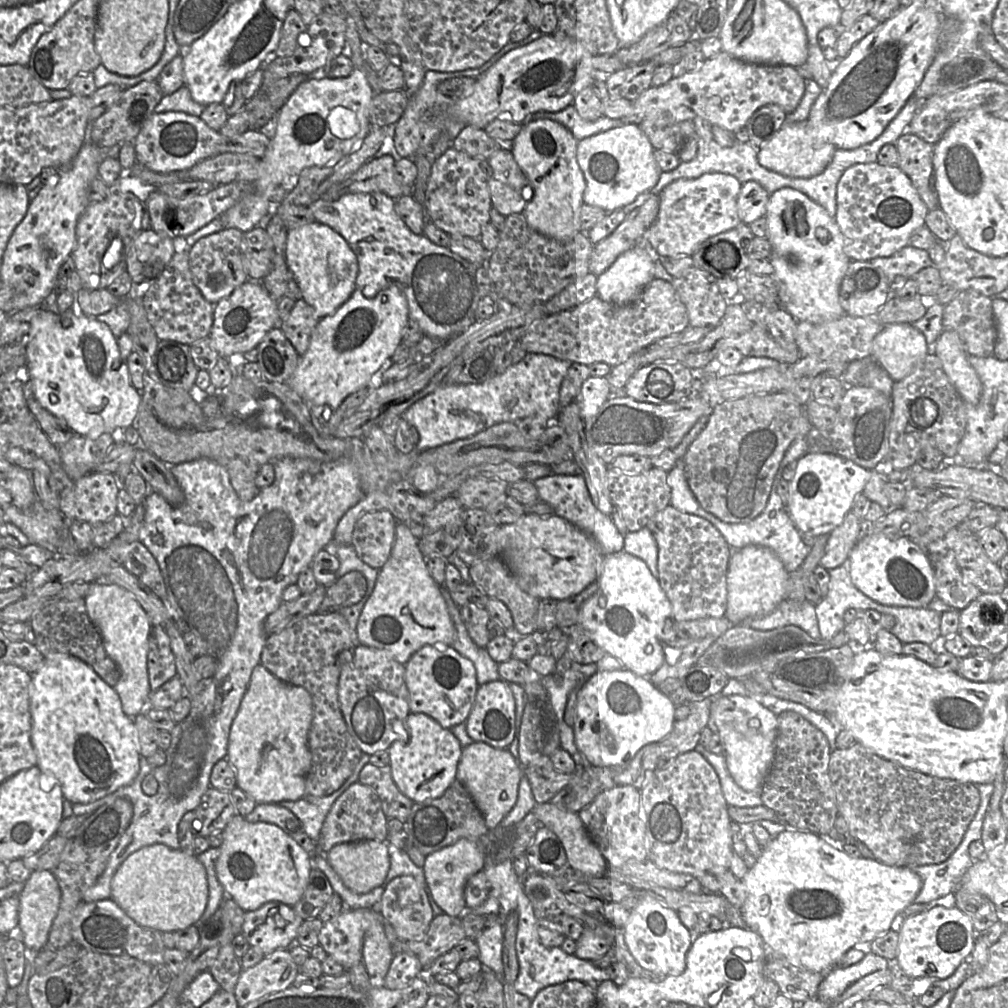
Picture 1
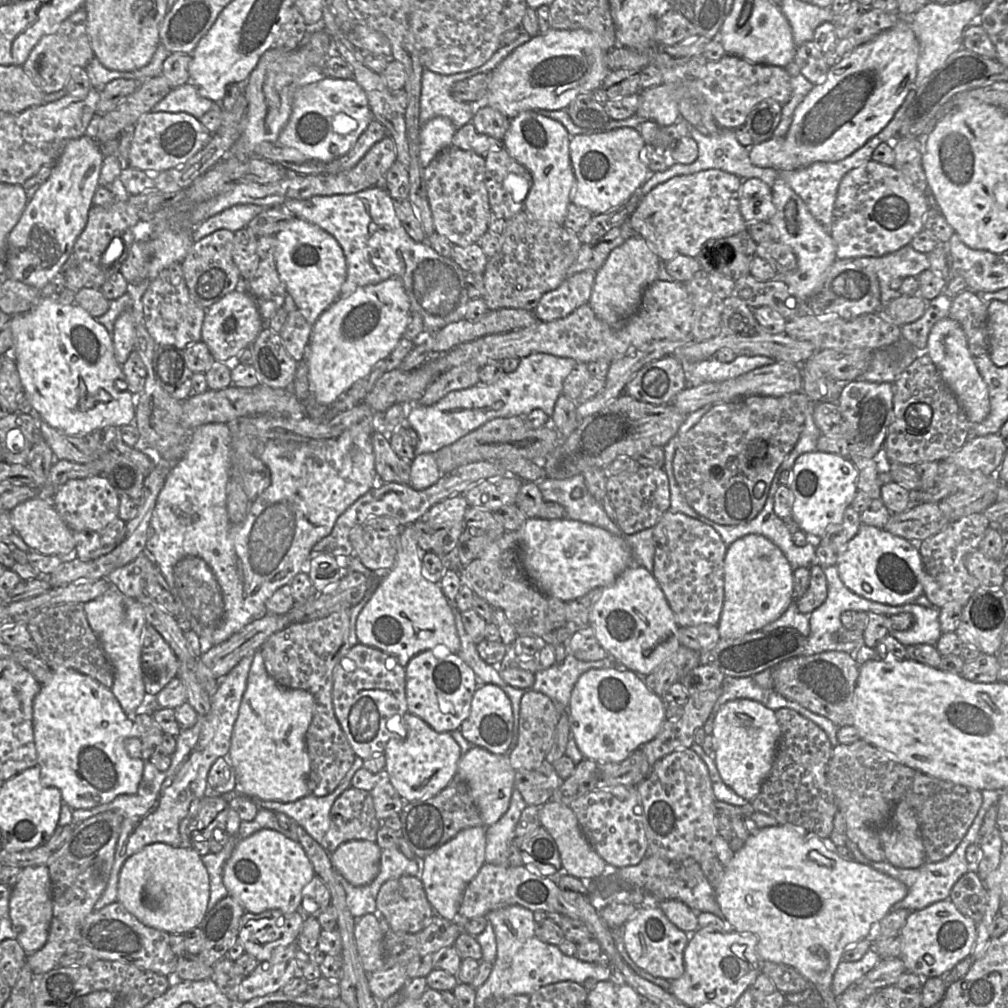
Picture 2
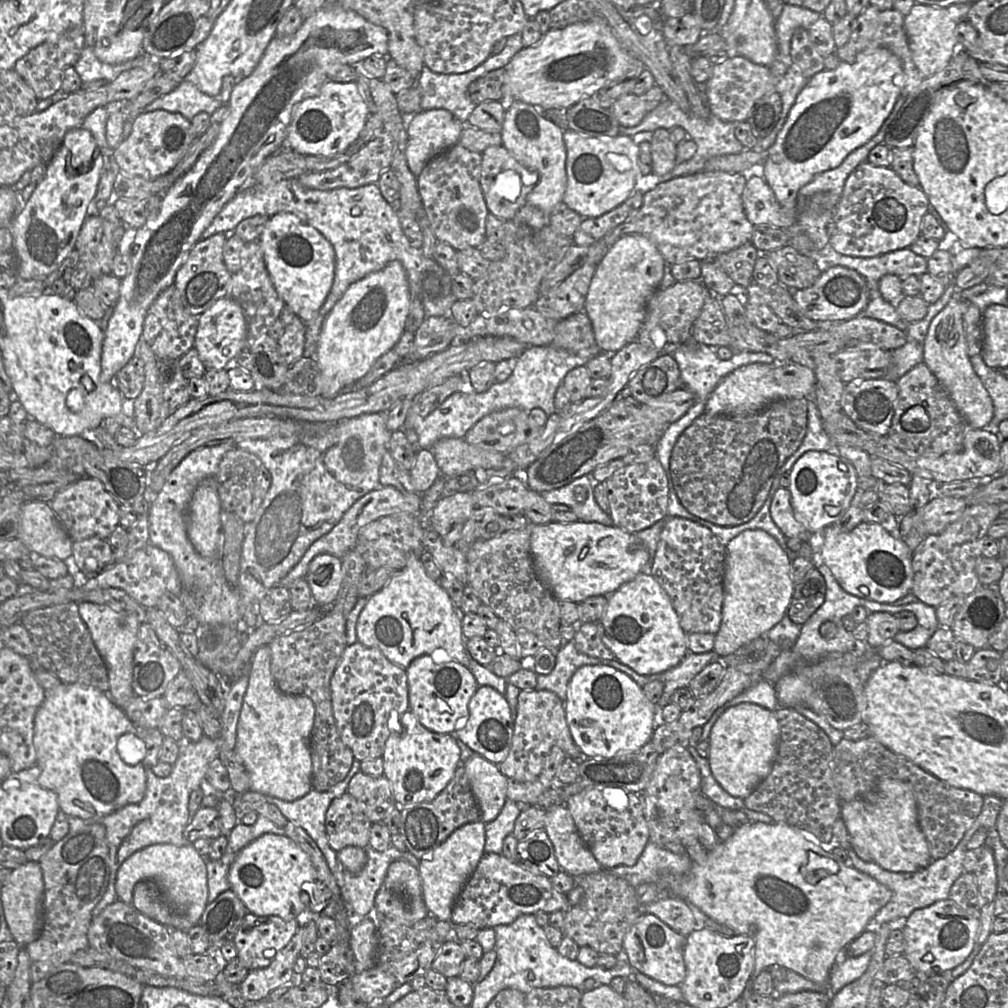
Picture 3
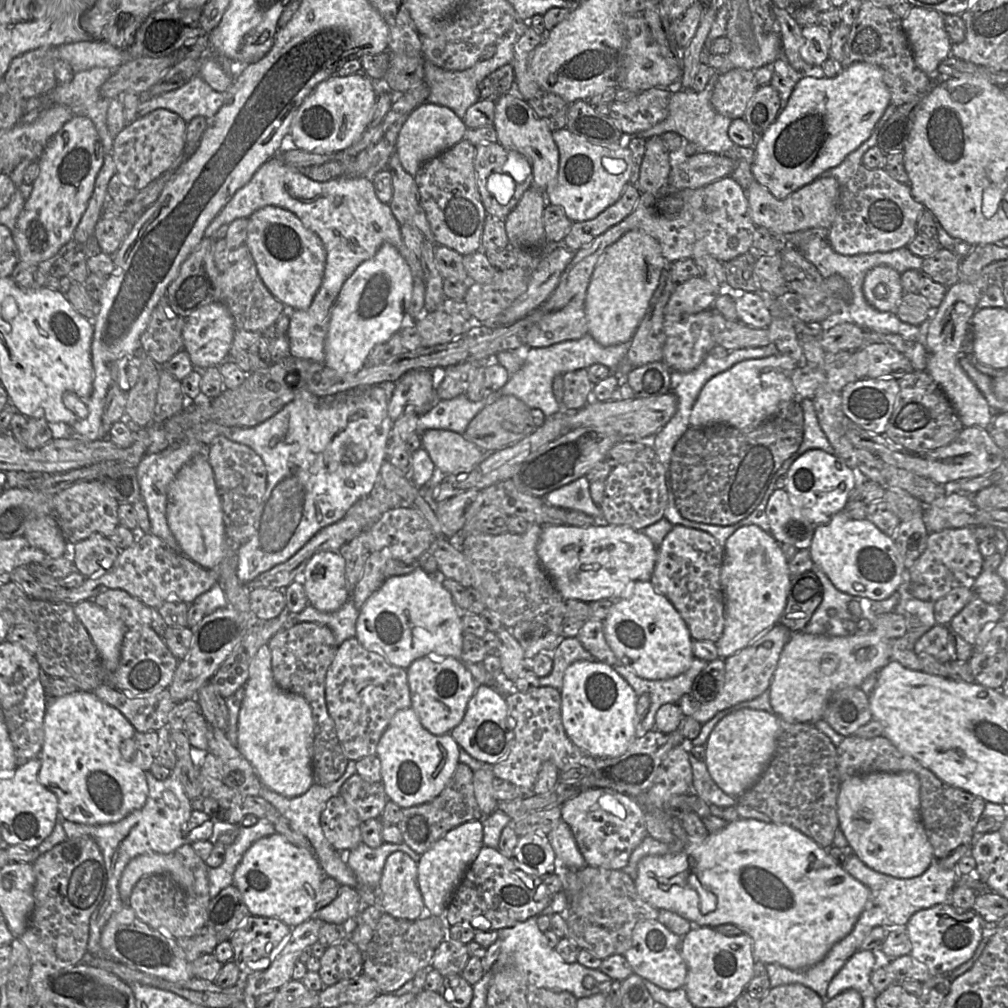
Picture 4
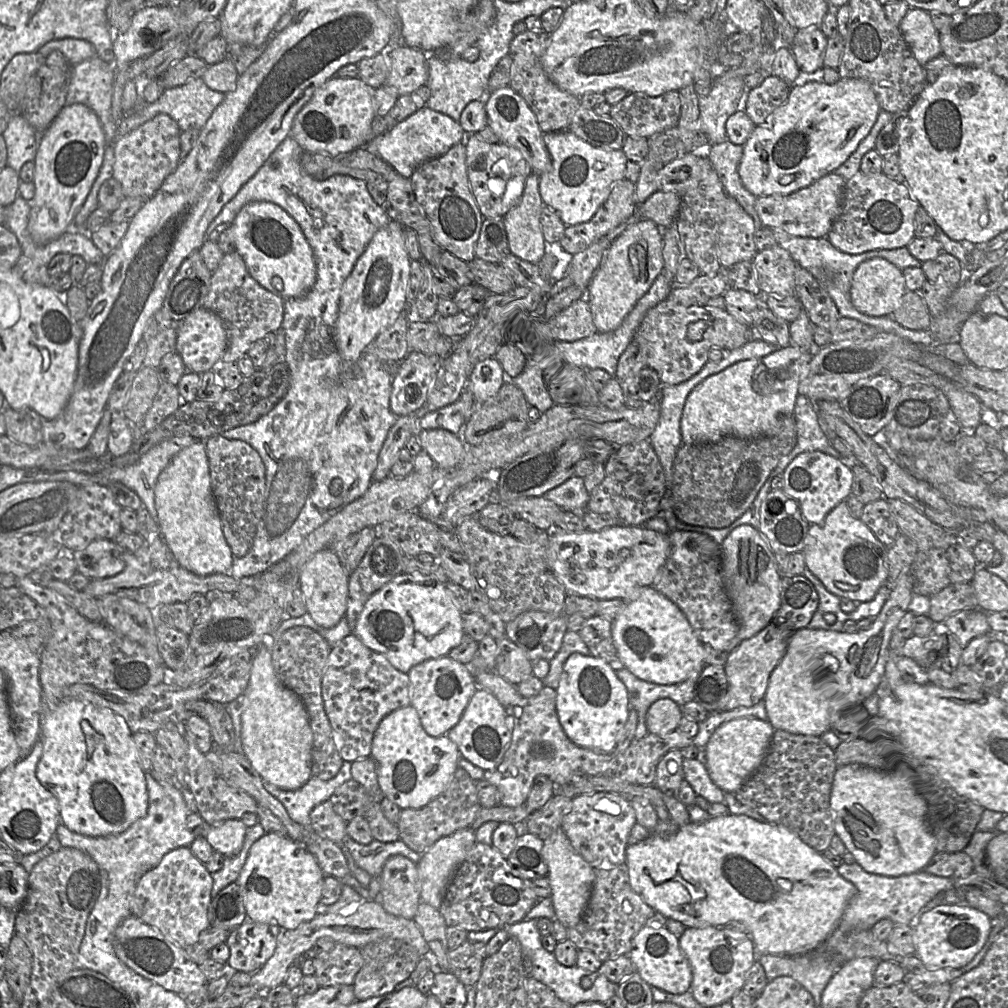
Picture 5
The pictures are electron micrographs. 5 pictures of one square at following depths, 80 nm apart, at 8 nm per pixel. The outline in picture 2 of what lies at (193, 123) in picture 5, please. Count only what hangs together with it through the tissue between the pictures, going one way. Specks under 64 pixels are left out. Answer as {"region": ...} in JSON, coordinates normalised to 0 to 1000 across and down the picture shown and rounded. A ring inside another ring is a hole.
{"region":[[[187,80],[171,88],[160,100],[151,106],[150,111],[185,111],[197,118],[212,104],[211,100],[198,95],[194,86]]]}

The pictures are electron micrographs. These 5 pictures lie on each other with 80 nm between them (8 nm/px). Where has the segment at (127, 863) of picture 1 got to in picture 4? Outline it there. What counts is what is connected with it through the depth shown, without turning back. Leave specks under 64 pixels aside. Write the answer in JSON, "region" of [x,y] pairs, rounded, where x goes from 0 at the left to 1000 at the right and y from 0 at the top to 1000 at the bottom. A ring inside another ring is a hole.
{"region":[[[175,845],[167,847],[145,846],[132,851],[124,860],[118,877],[118,885],[127,898],[131,884],[143,869],[165,867],[181,868],[184,861],[182,852]]]}

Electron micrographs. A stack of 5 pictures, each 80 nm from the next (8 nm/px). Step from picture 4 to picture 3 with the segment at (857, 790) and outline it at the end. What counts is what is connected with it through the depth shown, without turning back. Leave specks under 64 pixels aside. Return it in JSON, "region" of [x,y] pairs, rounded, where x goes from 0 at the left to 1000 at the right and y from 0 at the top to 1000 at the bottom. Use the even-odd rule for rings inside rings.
{"region":[[[886,772],[874,773],[864,790],[834,797],[833,810],[845,837],[859,841],[865,855],[876,862],[909,865],[924,856],[922,838],[911,817],[909,793],[902,777]]]}

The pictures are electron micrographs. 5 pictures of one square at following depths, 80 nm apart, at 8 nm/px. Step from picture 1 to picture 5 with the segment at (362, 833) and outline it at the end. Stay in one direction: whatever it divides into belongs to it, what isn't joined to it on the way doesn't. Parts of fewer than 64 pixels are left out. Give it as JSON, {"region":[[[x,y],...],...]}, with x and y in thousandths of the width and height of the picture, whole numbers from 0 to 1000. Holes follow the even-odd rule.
{"region":[[[327,794],[313,800],[308,807],[308,820],[319,830],[332,836],[340,835],[344,828],[344,815],[336,810]]]}

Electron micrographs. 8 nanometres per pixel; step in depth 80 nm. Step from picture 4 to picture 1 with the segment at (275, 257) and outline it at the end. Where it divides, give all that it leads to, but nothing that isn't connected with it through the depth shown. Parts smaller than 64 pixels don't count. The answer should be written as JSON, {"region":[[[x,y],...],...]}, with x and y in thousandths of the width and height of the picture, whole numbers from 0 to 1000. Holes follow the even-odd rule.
{"region":[[[312,219],[286,229],[283,259],[299,294],[320,315],[330,312],[353,287],[355,258],[345,240],[328,225]]]}

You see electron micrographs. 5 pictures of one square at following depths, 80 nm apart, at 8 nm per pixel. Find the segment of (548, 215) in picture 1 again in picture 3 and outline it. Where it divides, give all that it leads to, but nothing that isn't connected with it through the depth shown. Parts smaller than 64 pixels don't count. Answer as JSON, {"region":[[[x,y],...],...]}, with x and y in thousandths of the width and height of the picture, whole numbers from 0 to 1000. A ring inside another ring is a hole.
{"region":[[[511,100],[501,109],[496,132],[498,145],[527,169],[531,185],[523,193],[522,200],[537,207],[543,213],[558,200],[563,186],[563,149],[559,139],[560,130],[550,121],[536,114],[527,103]]]}

